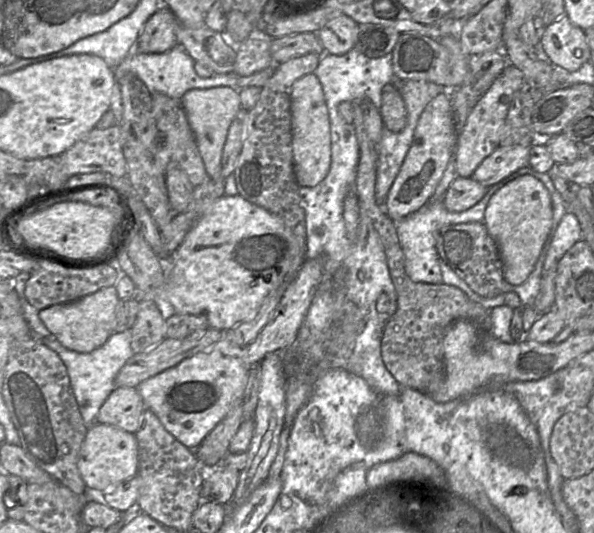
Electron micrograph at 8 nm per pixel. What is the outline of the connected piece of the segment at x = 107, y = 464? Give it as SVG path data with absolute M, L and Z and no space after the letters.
M95 422L87 428L77 466L88 490L105 493L117 484L137 475L139 455L135 435L109 424Z

